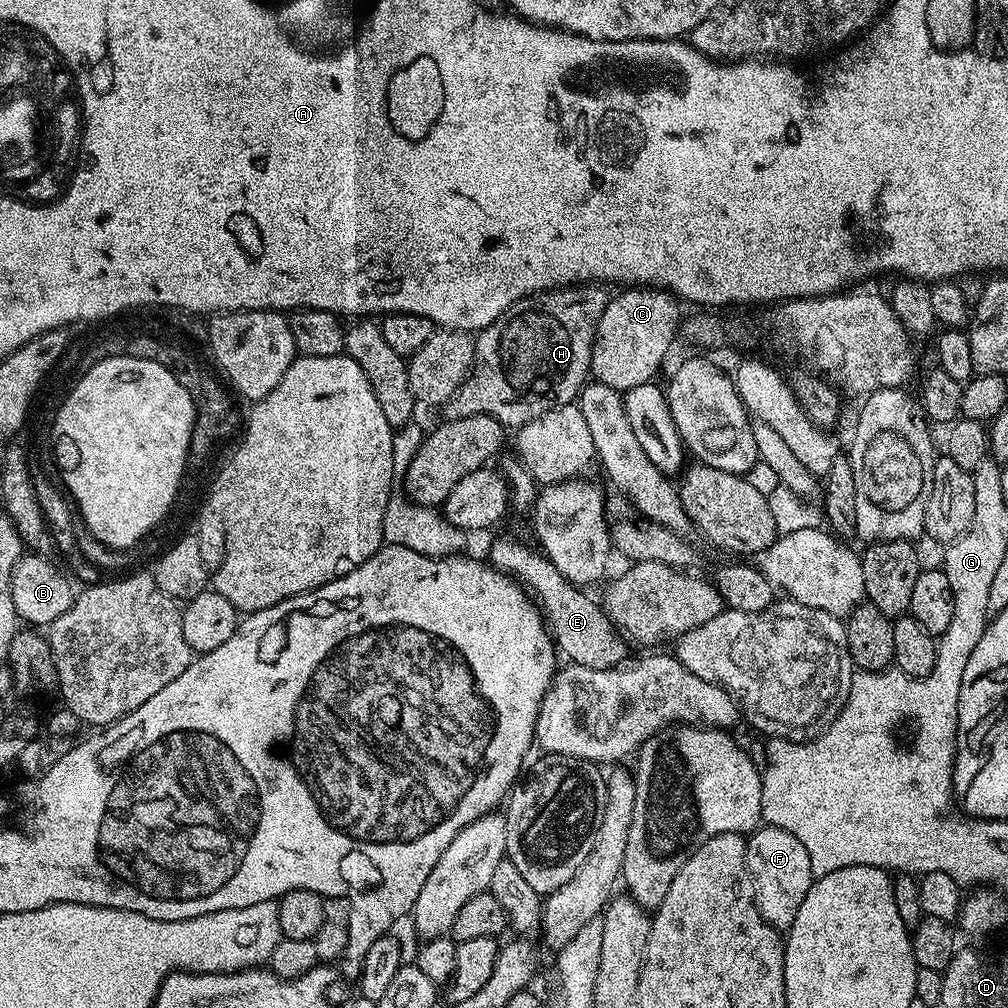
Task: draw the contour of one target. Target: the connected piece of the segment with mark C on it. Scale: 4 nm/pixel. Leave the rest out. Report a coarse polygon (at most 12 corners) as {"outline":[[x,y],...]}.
{"outline":[[628,286],[598,322],[590,376],[655,381],[682,328],[677,297]]}

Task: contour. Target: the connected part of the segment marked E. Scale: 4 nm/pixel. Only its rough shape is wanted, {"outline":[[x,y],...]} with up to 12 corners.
{"outline":[[498,538],[488,562],[539,602],[559,653],[610,669],[627,639],[541,551]]}

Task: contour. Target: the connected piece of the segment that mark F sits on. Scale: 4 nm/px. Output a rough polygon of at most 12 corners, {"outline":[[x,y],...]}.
{"outline":[[757,827],[746,866],[762,918],[787,930],[814,879],[806,846]]}

